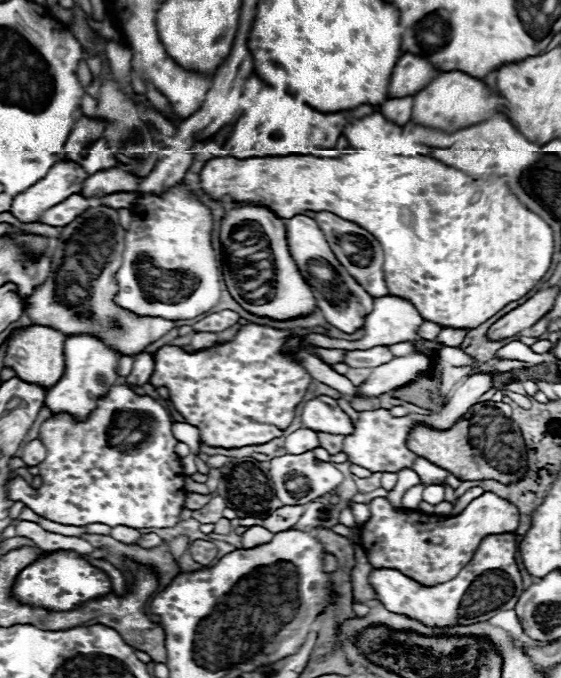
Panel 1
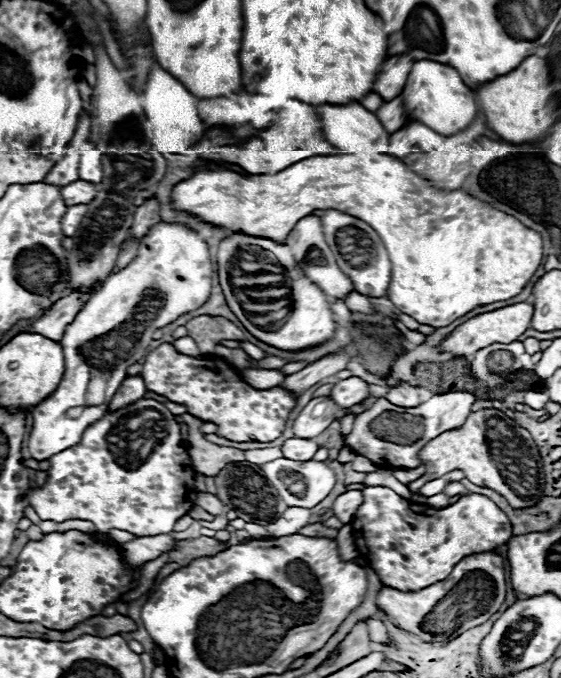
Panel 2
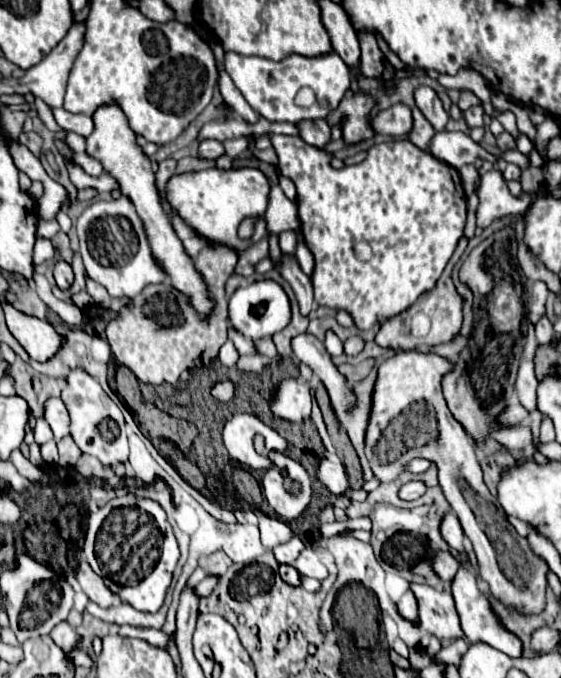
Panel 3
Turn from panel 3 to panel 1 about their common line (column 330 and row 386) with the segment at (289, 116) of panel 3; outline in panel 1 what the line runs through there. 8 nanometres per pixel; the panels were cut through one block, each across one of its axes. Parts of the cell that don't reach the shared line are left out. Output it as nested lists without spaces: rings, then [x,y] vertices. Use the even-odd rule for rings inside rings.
[[[68,336],[64,356],[66,356],[66,370],[62,378],[48,390],[44,404],[52,410],[52,414],[70,412],[82,420],[96,408],[94,398],[104,396],[110,390],[110,386],[118,382],[120,376],[116,372],[116,366],[120,354],[108,350],[100,340],[94,340],[92,336]]]

